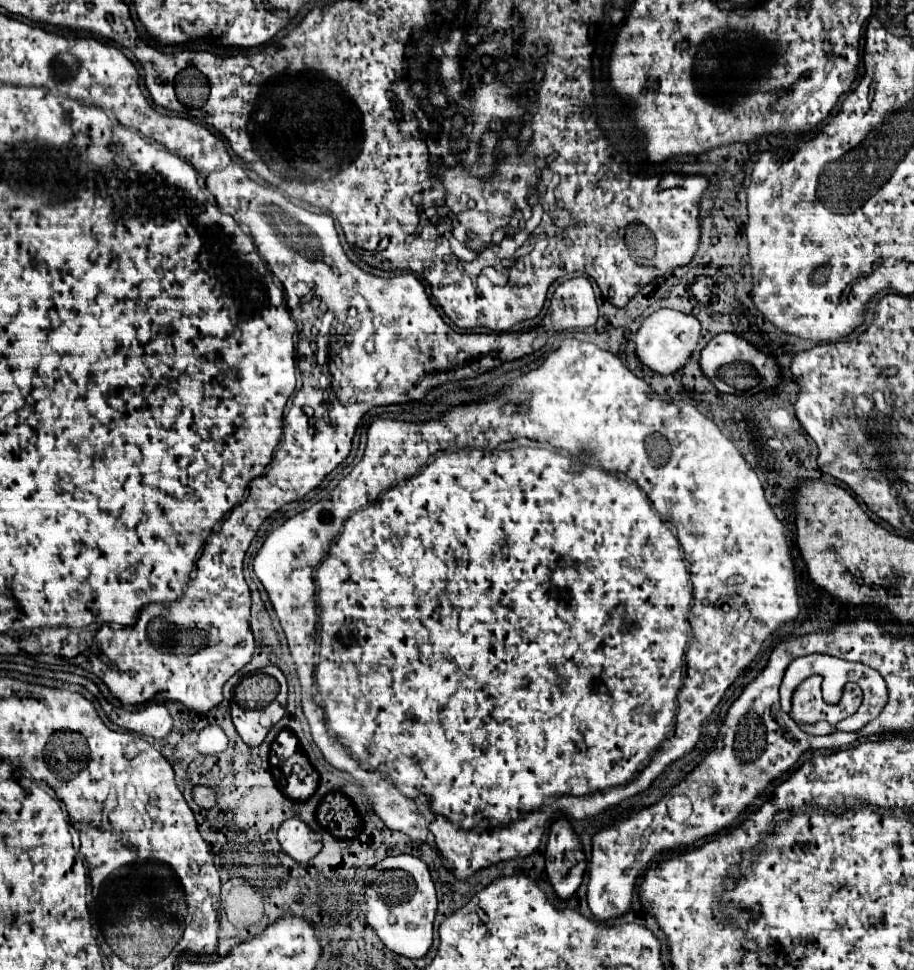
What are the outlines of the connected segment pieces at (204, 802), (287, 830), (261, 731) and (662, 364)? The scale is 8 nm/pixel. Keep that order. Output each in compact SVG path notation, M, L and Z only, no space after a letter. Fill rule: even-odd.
M195 787L195 791L193 791L193 799L201 805L201 807L213 807L215 803L215 797L213 797L215 793L211 791L211 789L207 789L207 787Z
M293 817L287 819L281 827L279 827L279 843L281 849L295 861L299 863L307 863L311 861L319 851L321 851L321 837L317 833L313 833L301 819Z
M277 697L265 707L241 707L237 701L231 705L231 719L239 733L239 737L249 747L257 747L263 743L269 729L285 715L285 705L277 701Z
M659 309L653 315L649 315L637 329L635 353L637 353L639 361L643 365L647 365L651 371L669 375L687 363L691 351L695 349L695 345L699 341L699 333L701 333L701 325L693 315L685 315L685 313L673 311L673 309Z

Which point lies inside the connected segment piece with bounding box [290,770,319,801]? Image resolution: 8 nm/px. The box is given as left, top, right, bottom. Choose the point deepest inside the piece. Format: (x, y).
(307, 786)

